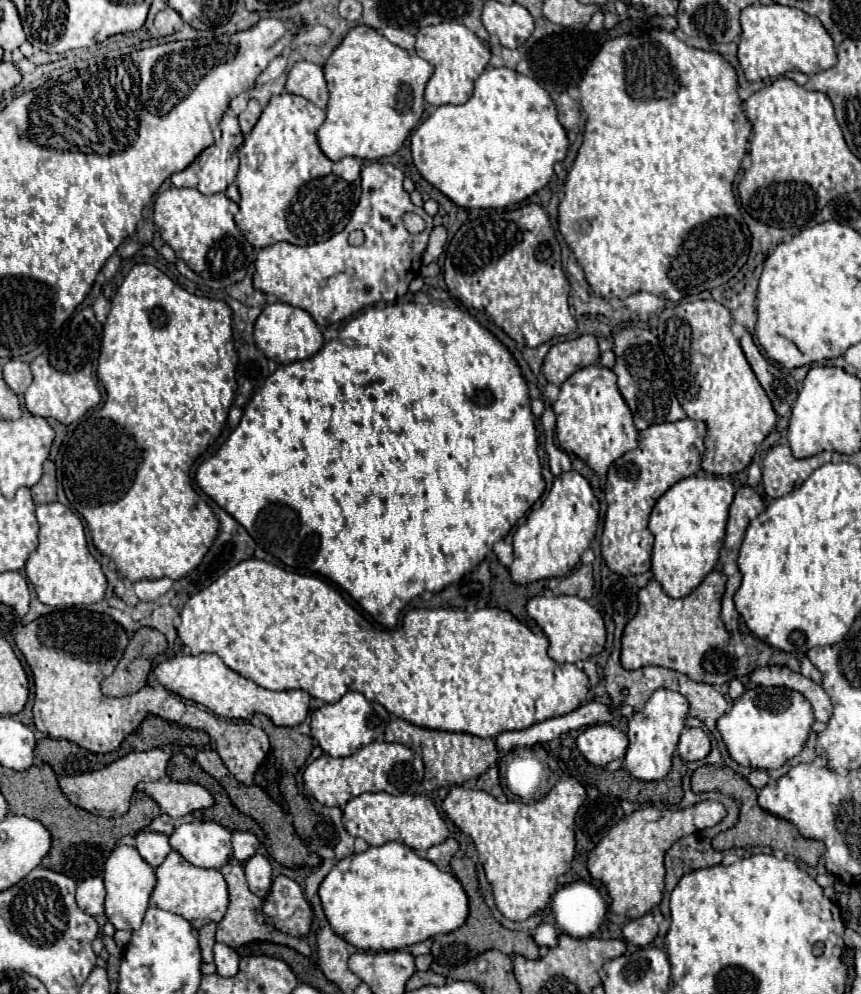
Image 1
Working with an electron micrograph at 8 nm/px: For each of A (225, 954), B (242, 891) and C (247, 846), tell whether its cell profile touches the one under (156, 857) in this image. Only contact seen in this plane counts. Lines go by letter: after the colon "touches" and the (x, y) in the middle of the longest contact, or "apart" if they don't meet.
A: apart
B: apart
C: apart

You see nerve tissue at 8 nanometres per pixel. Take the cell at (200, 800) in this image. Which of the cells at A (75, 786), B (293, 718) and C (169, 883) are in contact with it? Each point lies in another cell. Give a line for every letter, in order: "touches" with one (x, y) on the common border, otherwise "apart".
A: touches (139, 782)
B: apart
C: apart

